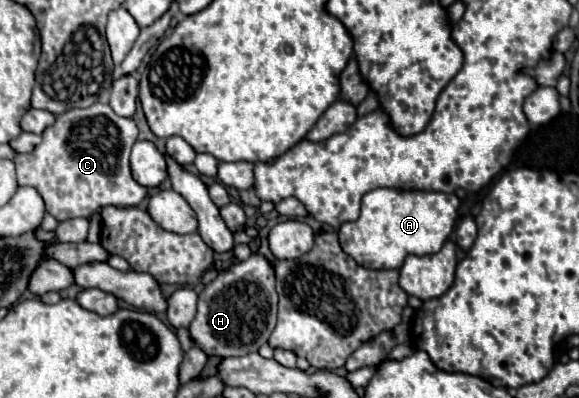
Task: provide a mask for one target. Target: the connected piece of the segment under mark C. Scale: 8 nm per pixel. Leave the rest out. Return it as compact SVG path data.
M96 102L90 108L74 108L66 114L56 116L56 122L42 132L42 142L30 154L16 154L18 186L32 186L38 190L50 212L58 222L66 218L90 218L98 208L104 206L138 206L146 196L148 188L138 184L130 174L130 150L138 138L138 128L132 118L118 116L108 104Z

